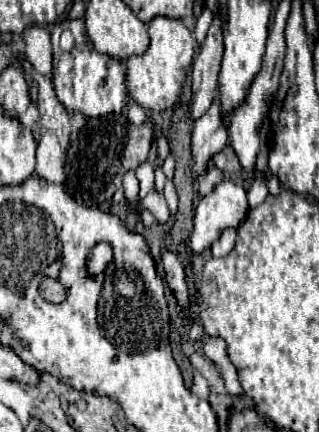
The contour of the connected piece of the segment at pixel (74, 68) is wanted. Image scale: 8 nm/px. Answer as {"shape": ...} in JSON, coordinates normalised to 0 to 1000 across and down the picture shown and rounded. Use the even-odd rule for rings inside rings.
{"shape":[[[207,46],[163,69],[163,111],[169,111],[169,208],[182,231],[201,241],[213,259],[251,259],[276,273],[307,273],[326,264],[370,264],[389,255],[401,236],[395,208],[395,157],[382,144],[307,125],[295,116],[288,93],[270,79],[263,46]],[[201,69],[219,69],[232,83],[232,106],[219,120],[188,111],[188,83]]]}

